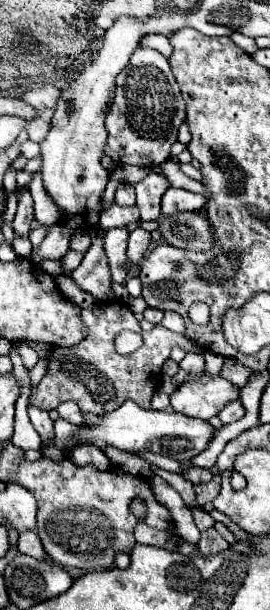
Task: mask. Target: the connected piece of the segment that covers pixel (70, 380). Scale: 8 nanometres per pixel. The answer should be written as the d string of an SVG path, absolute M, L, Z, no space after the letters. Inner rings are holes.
M117 300L103 304L99 312L81 310L81 320L83 324L87 324L87 336L77 346L71 346L71 348L59 348L59 346L49 348L47 374L43 376L37 390L32 390L29 405L39 406L43 410L53 410L57 408L57 404L65 400L73 400L75 404L79 404L81 410L101 416L107 410L115 410L117 406L121 406L125 400L131 398L141 408L149 408L151 396L161 378L159 376L161 366L169 358L171 348L183 346L183 348L189 348L191 352L199 350L185 336L169 332L161 324L157 324L151 332L143 332L131 308ZM123 330L133 330L143 336L143 346L137 352L127 356L115 350L115 338Z

